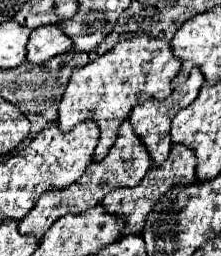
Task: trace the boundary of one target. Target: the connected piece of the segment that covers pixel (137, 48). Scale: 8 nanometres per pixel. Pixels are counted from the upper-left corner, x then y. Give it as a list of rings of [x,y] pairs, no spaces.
[[[135,35],[131,39],[123,39],[111,51],[99,55],[71,75],[65,95],[59,103],[59,127],[67,131],[79,121],[95,119],[101,127],[101,137],[95,149],[95,161],[99,161],[115,143],[117,129],[123,119],[129,117],[133,105],[149,97],[169,97],[173,91],[171,83],[179,69],[181,61],[173,55],[173,47],[169,45],[169,41],[149,35]]]

